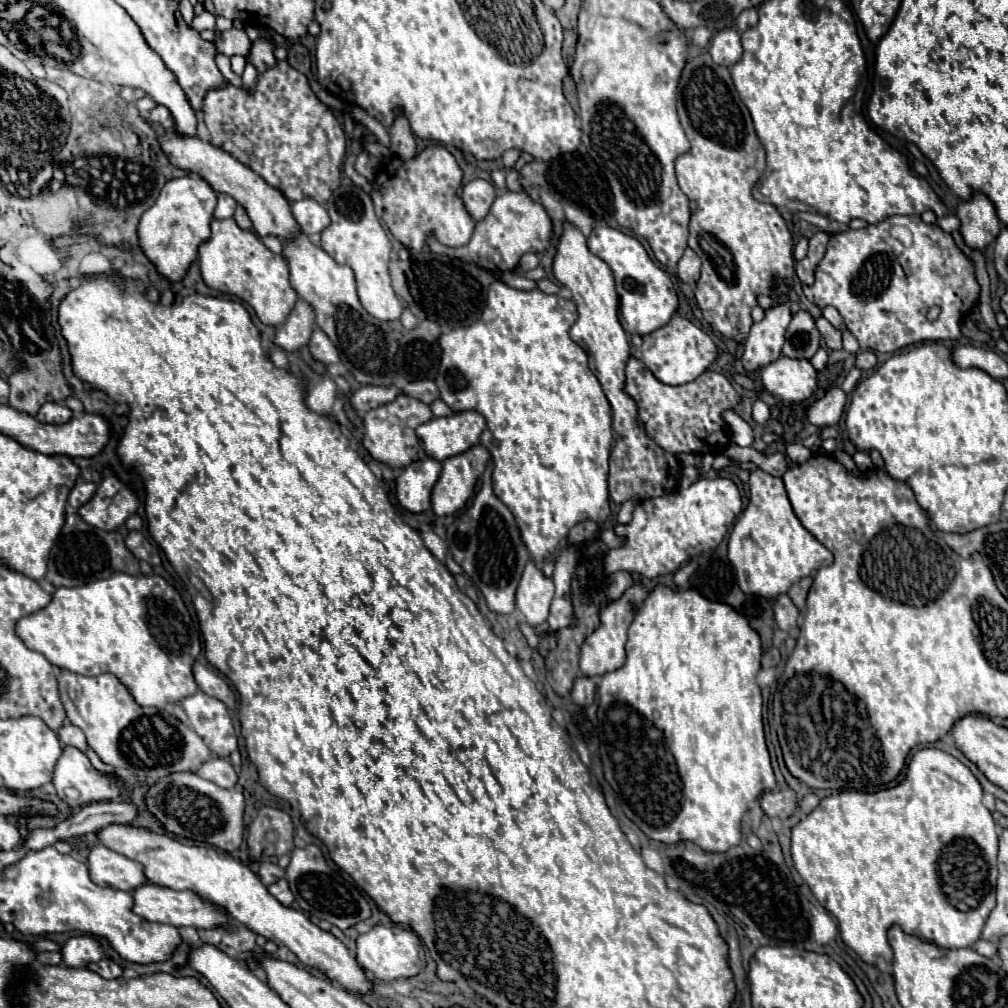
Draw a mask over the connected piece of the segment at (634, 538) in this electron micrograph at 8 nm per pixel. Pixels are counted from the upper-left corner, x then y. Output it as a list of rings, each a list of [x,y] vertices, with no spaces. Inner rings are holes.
[[[701,478],[689,488],[639,502],[633,510],[633,520],[627,526],[615,526],[615,532],[625,538],[625,546],[607,552],[603,572],[613,574],[625,570],[643,574],[645,578],[677,572],[683,562],[717,548],[739,512],[741,494],[727,478]]]

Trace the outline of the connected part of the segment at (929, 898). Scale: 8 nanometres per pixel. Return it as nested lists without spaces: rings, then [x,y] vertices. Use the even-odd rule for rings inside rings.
[[[925,748],[919,750],[907,770],[907,778],[905,782],[897,784],[895,788],[887,788],[875,794],[861,794],[861,792],[839,792],[833,796],[827,796],[819,802],[819,806],[805,816],[795,828],[793,828],[793,836],[791,836],[791,858],[793,858],[793,866],[799,872],[799,876],[805,880],[805,884],[809,886],[811,894],[817,898],[817,902],[831,912],[837,922],[839,922],[839,934],[841,940],[853,948],[857,952],[857,956],[869,964],[875,966],[877,958],[885,958],[885,962],[893,960],[893,950],[887,942],[887,932],[893,924],[901,926],[901,930],[905,934],[923,938],[925,942],[935,942],[939,948],[965,948],[971,946],[975,940],[979,940],[983,924],[989,916],[989,912],[995,908],[995,880],[997,880],[997,824],[991,816],[991,812],[983,806],[983,788],[979,784],[979,780],[973,776],[973,772],[959,762],[957,758],[953,758],[947,752],[941,752],[937,748]]]

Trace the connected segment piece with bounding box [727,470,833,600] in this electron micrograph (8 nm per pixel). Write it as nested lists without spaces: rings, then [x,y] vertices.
[[[755,470],[751,472],[749,488],[749,506],[729,534],[727,558],[733,564],[737,584],[745,594],[775,600],[785,594],[793,582],[809,576],[821,566],[829,566],[833,562],[833,554],[803,528],[791,508],[781,478]]]

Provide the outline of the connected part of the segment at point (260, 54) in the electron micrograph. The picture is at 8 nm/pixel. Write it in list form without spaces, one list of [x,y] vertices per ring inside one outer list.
[[[255,40],[251,44],[251,50],[247,54],[247,62],[253,64],[257,68],[259,74],[263,74],[265,70],[273,68],[277,64],[277,58],[275,58],[275,44],[271,40]]]

